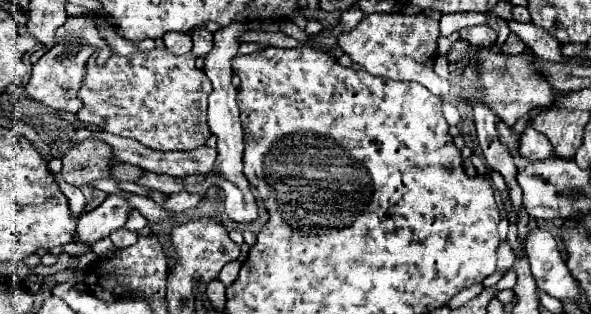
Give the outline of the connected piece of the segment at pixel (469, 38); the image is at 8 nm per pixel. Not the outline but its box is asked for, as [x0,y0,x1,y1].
[460,26,496,48]

